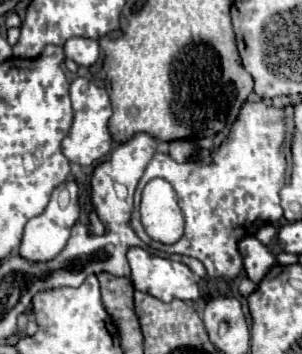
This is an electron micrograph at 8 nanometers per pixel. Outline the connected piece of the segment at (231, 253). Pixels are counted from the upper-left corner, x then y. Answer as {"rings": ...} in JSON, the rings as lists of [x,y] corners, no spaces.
{"rings":[[[246,102],[240,110],[238,120],[232,124],[232,130],[230,130],[228,138],[224,140],[224,144],[212,152],[210,164],[198,164],[196,160],[178,164],[168,154],[154,154],[150,160],[150,166],[146,168],[144,176],[138,182],[138,188],[134,194],[134,210],[140,204],[140,192],[142,192],[144,184],[152,178],[164,178],[172,184],[174,192],[178,194],[178,202],[182,204],[186,228],[184,228],[182,240],[178,240],[176,244],[166,246],[160,242],[152,242],[144,234],[144,228],[136,228],[136,212],[134,212],[132,228],[136,230],[138,238],[144,240],[148,246],[162,250],[167,254],[184,254],[184,256],[198,258],[206,266],[210,278],[222,278],[226,282],[234,280],[244,268],[242,254],[238,250],[240,238],[252,236],[262,226],[266,226],[270,222],[278,222],[282,218],[282,206],[280,206],[280,196],[278,196],[280,188],[284,186],[284,172],[286,172],[286,158],[282,152],[282,136],[284,136],[284,112],[282,112],[282,108],[272,108],[272,106],[266,106],[264,102],[256,102],[256,104]]]}

